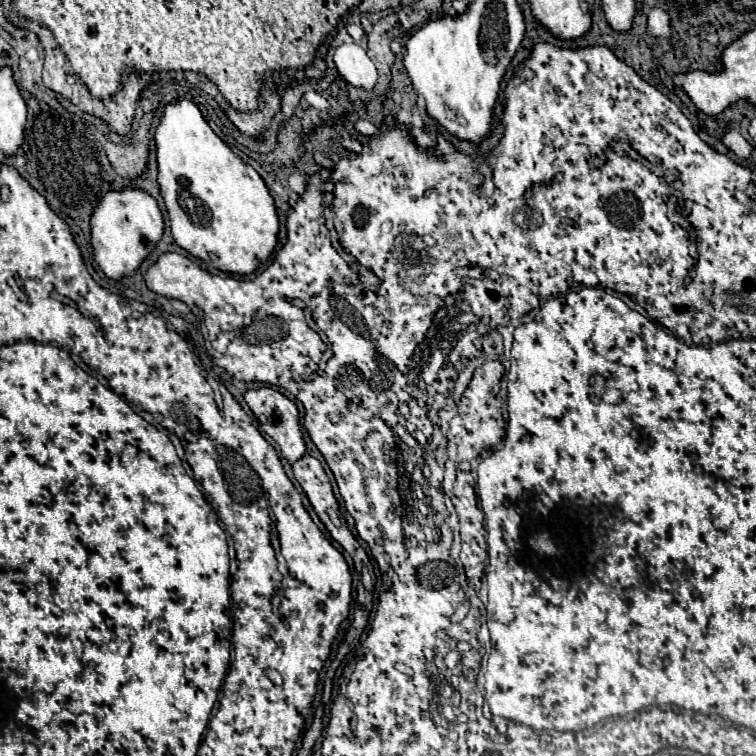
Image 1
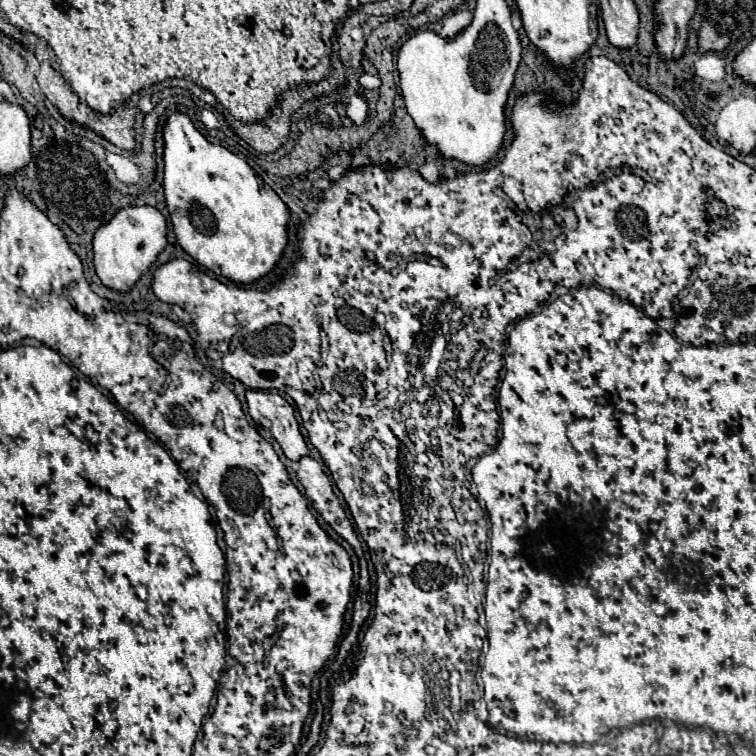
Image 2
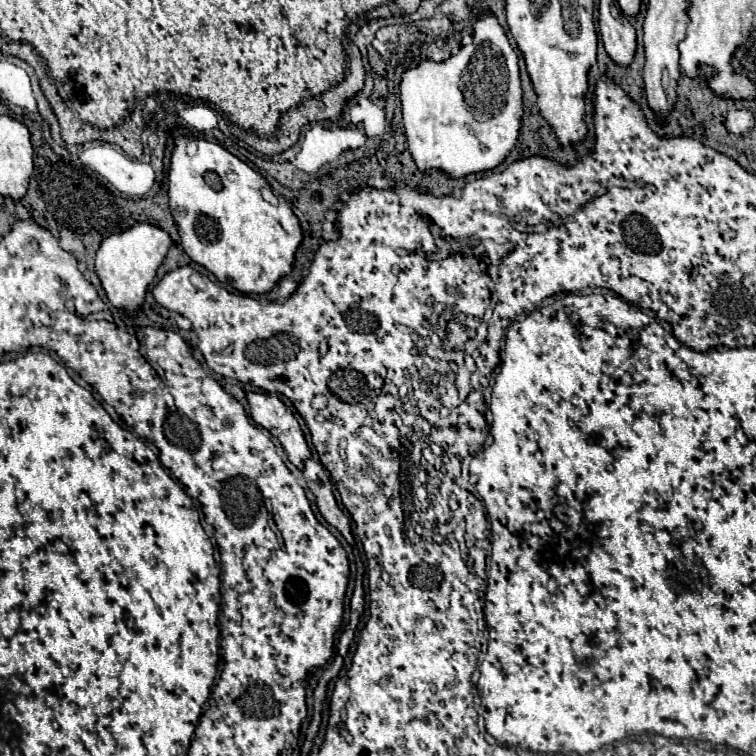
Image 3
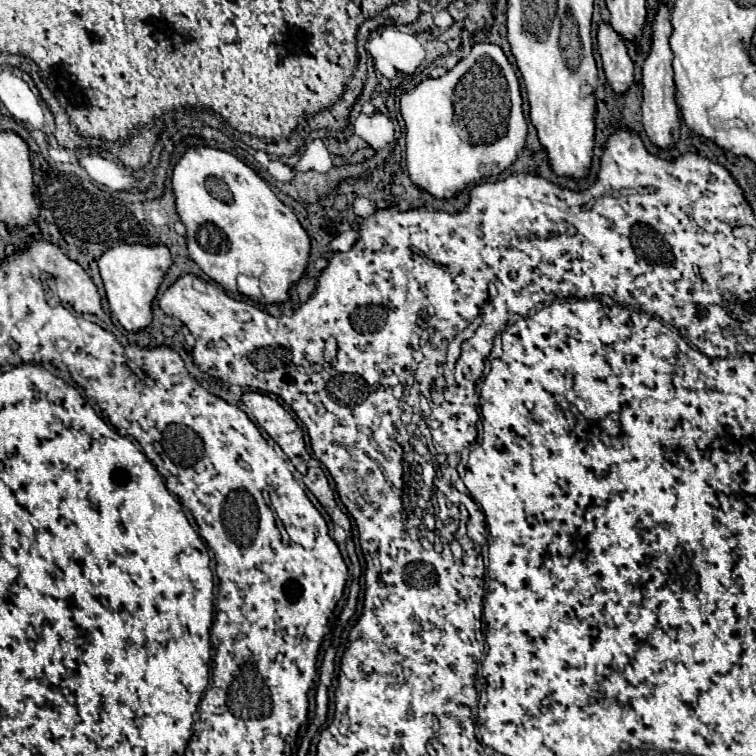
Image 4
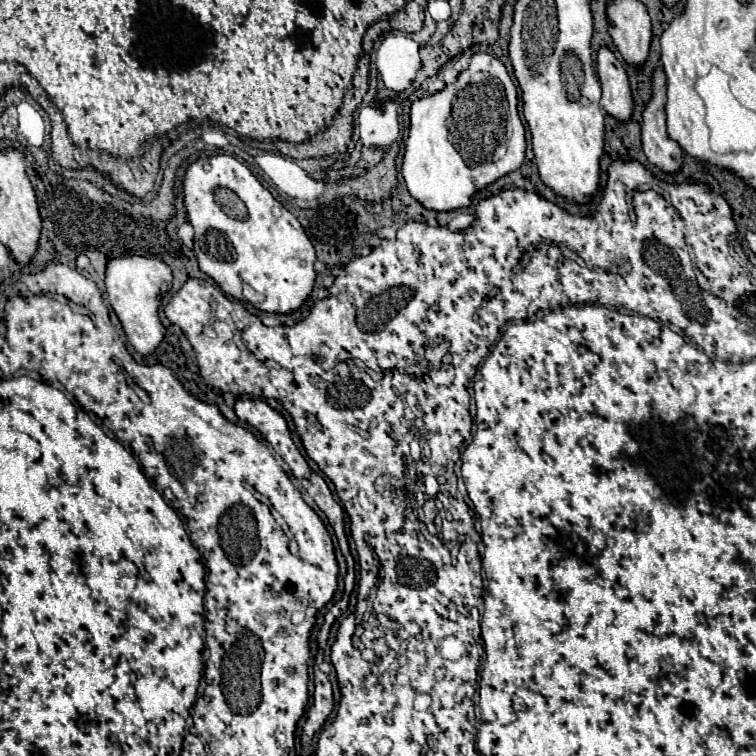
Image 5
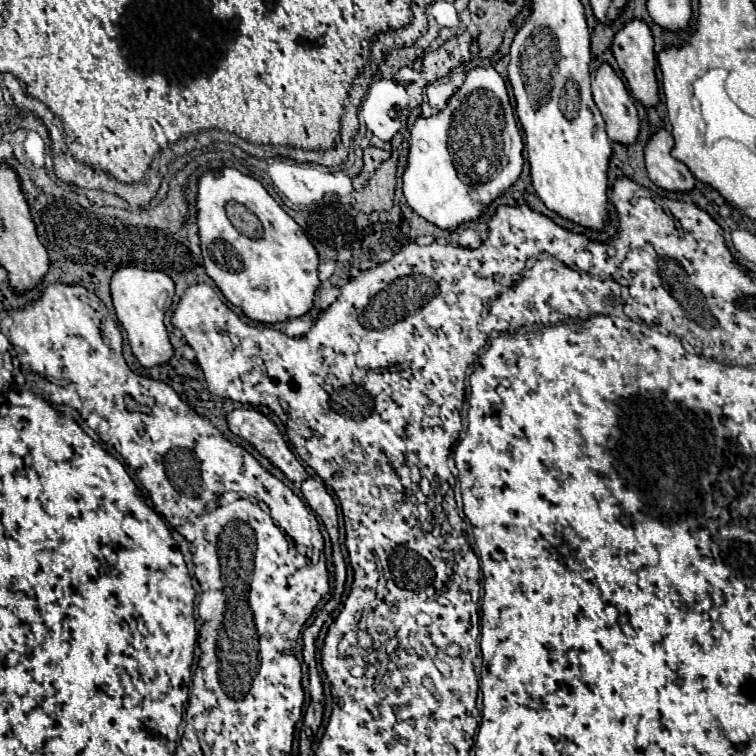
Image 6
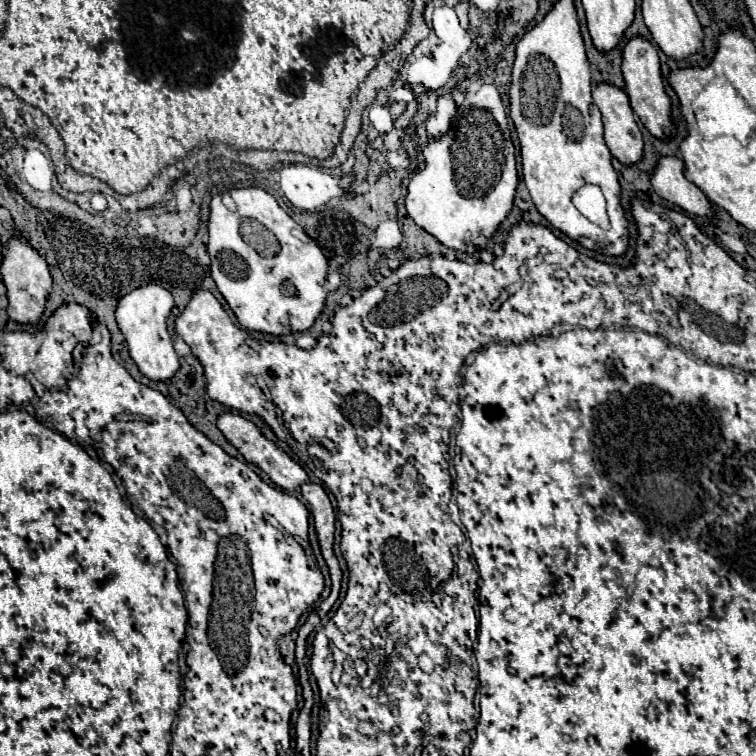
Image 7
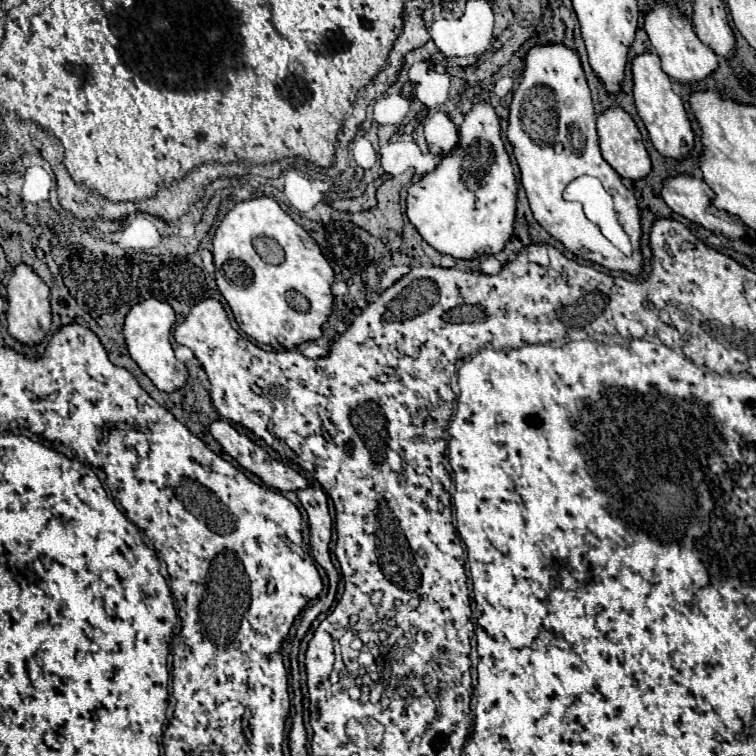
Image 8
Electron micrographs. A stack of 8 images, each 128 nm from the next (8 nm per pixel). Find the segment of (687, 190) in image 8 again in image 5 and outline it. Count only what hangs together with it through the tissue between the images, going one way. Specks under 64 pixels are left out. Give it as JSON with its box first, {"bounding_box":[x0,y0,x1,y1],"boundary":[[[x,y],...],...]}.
{"bounding_box":[642,70,684,174],"boundary":[[[662,70],[654,72],[652,80],[652,100],[646,104],[642,114],[642,150],[650,164],[664,170],[666,174],[678,174],[682,168],[684,152],[666,134],[664,116],[664,96],[666,96],[666,76]]]}

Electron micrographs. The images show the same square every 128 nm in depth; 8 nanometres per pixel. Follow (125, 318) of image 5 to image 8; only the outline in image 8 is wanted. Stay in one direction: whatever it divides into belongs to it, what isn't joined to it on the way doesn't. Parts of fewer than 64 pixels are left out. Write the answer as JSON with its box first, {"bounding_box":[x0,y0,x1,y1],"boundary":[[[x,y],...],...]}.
{"bounding_box":[124,298,188,392],"boundary":[[[150,298],[150,300],[144,300],[136,306],[132,306],[124,320],[124,336],[126,336],[126,346],[130,350],[132,360],[162,392],[176,392],[176,390],[184,388],[188,382],[188,370],[174,356],[174,350],[170,344],[170,330],[174,326],[174,322],[176,322],[176,314],[174,314],[172,306],[166,302],[160,302],[156,298]]]}

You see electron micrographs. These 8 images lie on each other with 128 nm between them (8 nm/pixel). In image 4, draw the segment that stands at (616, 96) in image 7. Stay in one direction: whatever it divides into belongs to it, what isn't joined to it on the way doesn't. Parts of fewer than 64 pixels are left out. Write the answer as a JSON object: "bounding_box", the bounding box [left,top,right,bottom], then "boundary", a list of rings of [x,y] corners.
{"bounding_box":[596,22,634,94],"boundary":[[[608,22],[600,24],[596,38],[606,82],[614,94],[624,94],[634,82],[634,64],[626,52],[626,42]]]}

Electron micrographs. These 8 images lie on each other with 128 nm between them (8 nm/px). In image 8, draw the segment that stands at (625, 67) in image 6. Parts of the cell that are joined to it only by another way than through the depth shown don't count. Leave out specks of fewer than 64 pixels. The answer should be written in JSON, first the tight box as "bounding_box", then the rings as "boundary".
{"bounding_box":[632,54,694,160],"boundary":[[[656,54],[636,56],[632,62],[632,76],[634,76],[634,102],[654,148],[666,158],[674,160],[688,158],[694,150],[694,130],[684,110],[682,98],[672,90],[670,78],[660,68],[660,58]]]}

